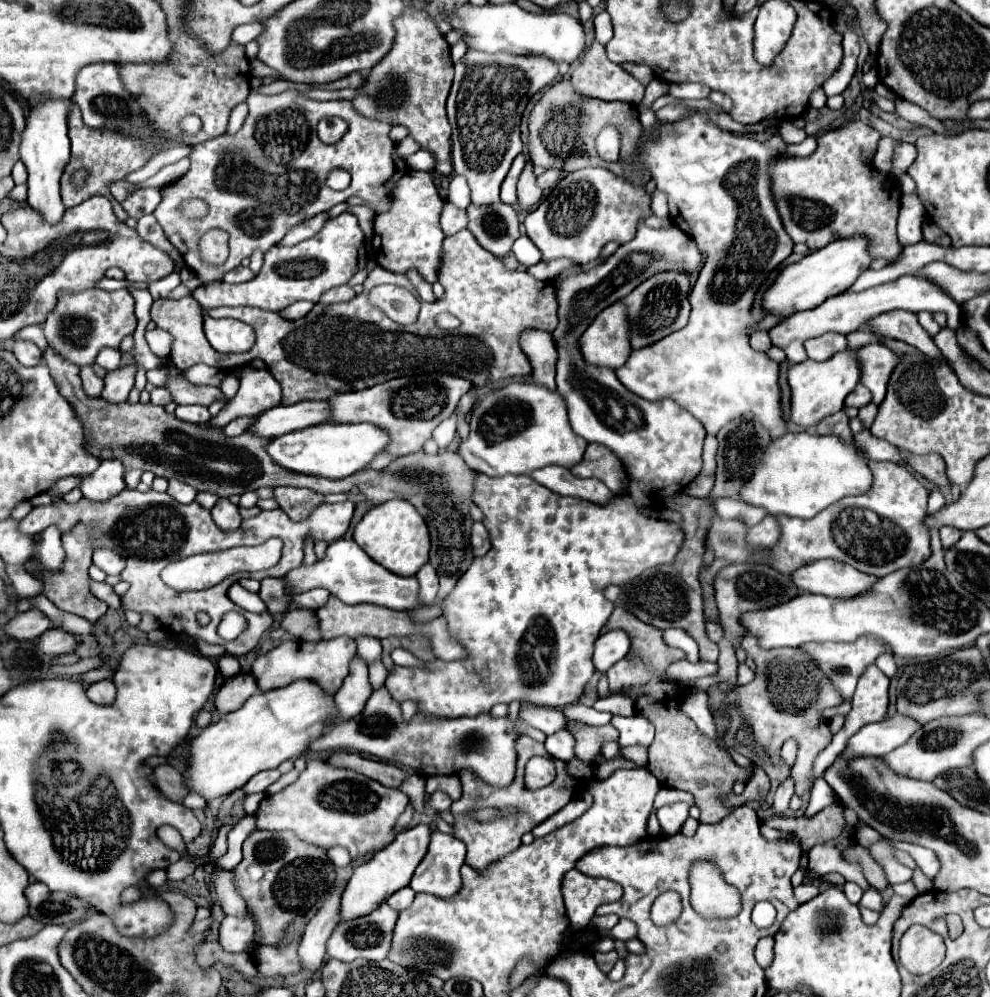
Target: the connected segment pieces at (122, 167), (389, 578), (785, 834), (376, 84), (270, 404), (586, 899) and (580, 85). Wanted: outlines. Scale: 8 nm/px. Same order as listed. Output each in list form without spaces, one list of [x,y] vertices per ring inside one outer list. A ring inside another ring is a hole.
[[[73,105],[71,117],[69,117],[69,139],[71,139],[71,161],[65,167],[65,173],[60,179],[60,193],[65,207],[75,207],[79,203],[83,203],[85,199],[93,197],[93,195],[103,195],[109,197],[113,203],[113,211],[117,215],[119,221],[127,219],[127,213],[123,211],[123,207],[111,197],[109,193],[109,183],[111,181],[119,181],[123,179],[127,173],[133,173],[137,169],[141,169],[147,163],[148,152],[141,141],[133,141],[129,137],[111,133],[111,131],[97,131],[97,129],[89,129],[85,127],[83,119],[81,119],[81,111],[77,105]],[[79,169],[87,169],[87,179],[85,185],[71,185],[71,173],[79,171]],[[69,183],[69,185],[67,185]]]
[[[339,539],[337,543],[331,543],[321,561],[313,563],[311,567],[297,567],[285,578],[292,593],[298,594],[322,587],[349,605],[375,603],[389,609],[415,609],[421,605],[417,595],[419,583],[415,577],[401,577],[381,567],[353,539]]]
[[[835,801],[813,817],[765,817],[761,819],[761,835],[769,841],[797,843],[801,849],[815,847],[843,833],[843,803]]]
[[[411,5],[403,9],[393,25],[397,33],[391,51],[369,71],[351,103],[363,117],[407,127],[409,135],[421,145],[421,149],[427,149],[435,157],[435,171],[451,175],[451,125],[445,115],[445,99],[453,83],[449,45],[427,11],[419,11]]]
[[[243,367],[239,375],[239,393],[229,403],[225,403],[217,417],[211,419],[211,423],[217,427],[225,427],[229,421],[243,415],[257,417],[267,409],[277,407],[281,401],[281,387],[267,369]]]
[[[571,869],[563,877],[563,899],[571,929],[581,931],[589,925],[595,909],[605,903],[621,899],[623,887],[599,877],[589,877],[577,869]]]
[[[597,41],[585,51],[581,63],[573,69],[571,81],[573,81],[575,91],[579,91],[581,95],[589,95],[589,97],[603,99],[603,101],[625,101],[625,103],[639,105],[643,99],[643,93],[645,93],[645,87],[635,77],[627,75],[617,63],[609,61],[605,47]]]

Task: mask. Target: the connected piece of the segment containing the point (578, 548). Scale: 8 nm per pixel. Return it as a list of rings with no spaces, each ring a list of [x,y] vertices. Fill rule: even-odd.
[[[645,223],[639,225],[639,231],[635,235],[633,241],[621,245],[617,249],[615,255],[611,255],[605,263],[593,267],[591,271],[585,271],[581,275],[575,275],[575,277],[569,277],[569,279],[555,279],[557,283],[557,297],[559,297],[559,325],[557,329],[553,331],[553,337],[557,339],[557,351],[559,351],[559,361],[557,361],[557,391],[565,397],[567,401],[567,409],[569,409],[569,421],[571,421],[571,427],[577,435],[585,437],[587,443],[601,443],[605,447],[609,447],[611,451],[617,453],[621,465],[625,467],[627,475],[629,475],[629,485],[627,485],[627,491],[623,495],[615,495],[615,499],[611,499],[609,503],[605,505],[597,505],[597,503],[591,503],[591,501],[581,501],[581,499],[575,499],[575,497],[561,497],[549,489],[535,489],[535,481],[531,477],[525,477],[525,475],[505,475],[505,477],[487,477],[483,473],[477,473],[477,479],[475,479],[475,485],[473,485],[473,503],[483,511],[483,525],[487,527],[489,531],[489,539],[491,539],[491,549],[487,551],[487,555],[475,559],[471,563],[471,567],[465,571],[465,575],[459,579],[457,587],[451,591],[449,599],[445,599],[445,603],[439,603],[443,607],[443,615],[449,623],[449,631],[451,635],[459,635],[457,639],[463,643],[463,647],[469,651],[469,657],[463,659],[463,661],[451,661],[451,663],[445,663],[445,661],[433,661],[433,663],[427,663],[425,671],[417,671],[417,669],[411,669],[411,667],[395,667],[387,681],[385,681],[385,687],[389,689],[389,693],[397,699],[397,701],[407,701],[407,699],[413,699],[413,701],[419,701],[419,711],[423,713],[429,713],[429,715],[437,715],[437,717],[475,717],[475,715],[481,715],[481,713],[489,713],[493,705],[497,703],[511,703],[515,699],[519,701],[527,701],[527,703],[533,703],[533,705],[545,705],[545,707],[565,707],[569,703],[573,703],[581,693],[583,693],[583,687],[585,683],[591,679],[591,675],[595,673],[595,667],[593,667],[593,661],[591,661],[591,655],[593,655],[593,643],[595,639],[599,637],[599,631],[601,627],[607,623],[607,619],[611,617],[613,613],[613,603],[605,599],[605,589],[609,585],[627,585],[631,583],[633,579],[637,579],[643,571],[647,569],[653,569],[653,567],[659,567],[659,565],[671,565],[675,561],[675,555],[679,553],[681,545],[683,545],[683,531],[675,525],[675,523],[661,523],[661,521],[653,521],[651,517],[643,515],[641,511],[643,509],[653,509],[649,505],[653,505],[653,493],[679,493],[681,489],[685,489],[701,471],[701,451],[703,451],[703,439],[705,439],[705,427],[701,427],[701,423],[697,419],[693,419],[693,415],[689,415],[689,411],[681,411],[681,407],[677,407],[677,403],[673,403],[671,399],[663,399],[663,401],[647,401],[647,399],[641,399],[639,395],[633,395],[629,389],[625,389],[621,385],[621,381],[617,379],[617,375],[613,371],[609,371],[607,367],[593,367],[589,363],[585,363],[581,351],[579,351],[579,337],[583,335],[583,331],[589,327],[589,323],[609,305],[613,305],[615,301],[623,299],[625,295],[629,295],[629,291],[633,291],[637,285],[641,285],[643,281],[647,281],[649,277],[657,275],[657,273],[665,273],[665,271],[681,271],[685,275],[691,275],[699,263],[701,263],[703,255],[701,251],[697,249],[695,241],[691,237],[687,237],[683,231],[677,229],[677,237],[665,229],[651,229],[647,227]],[[635,253],[651,253],[653,255],[653,261],[649,263],[649,267],[635,267],[631,257]]]

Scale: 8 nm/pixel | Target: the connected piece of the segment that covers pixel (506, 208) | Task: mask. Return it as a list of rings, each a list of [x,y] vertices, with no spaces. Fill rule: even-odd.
[[[499,203],[489,207],[469,207],[467,229],[475,235],[477,243],[493,253],[495,257],[505,257],[515,239],[519,237],[517,213],[511,205]]]

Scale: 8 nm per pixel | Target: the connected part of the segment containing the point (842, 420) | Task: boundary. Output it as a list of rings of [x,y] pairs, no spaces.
[[[845,409],[821,419],[821,423],[817,423],[815,431],[819,435],[837,435],[837,437],[845,439],[847,443],[853,441],[853,435],[851,435],[851,429],[849,429],[849,417],[845,415]]]

